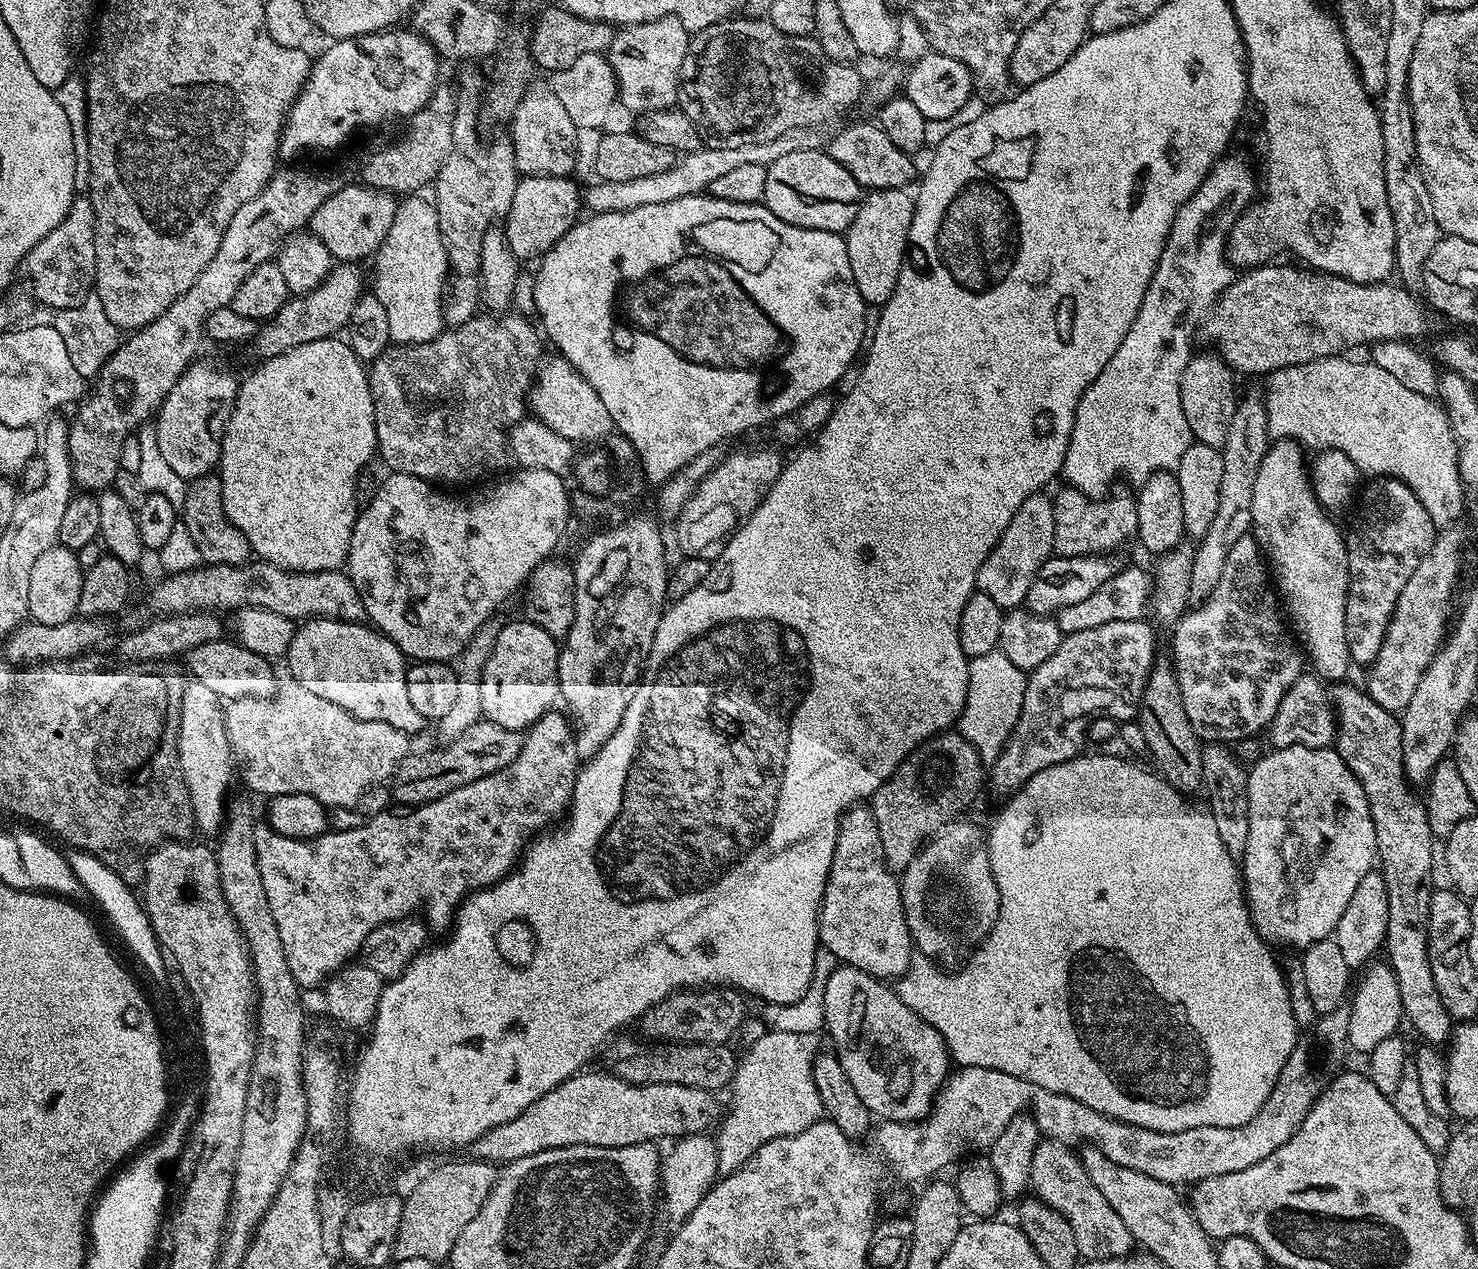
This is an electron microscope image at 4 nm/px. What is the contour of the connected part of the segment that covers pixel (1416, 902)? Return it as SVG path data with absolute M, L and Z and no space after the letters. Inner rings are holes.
M1340 682L1331 689L1330 703L1336 714L1336 752L1346 762L1346 766L1358 778L1362 790L1366 794L1366 802L1370 806L1370 814L1376 831L1376 859L1378 871L1384 876L1386 893L1389 895L1389 922L1386 926L1382 947L1386 954L1386 963L1392 968L1394 978L1398 982L1398 994L1402 994L1402 1010L1404 1020L1417 1032L1425 1044L1440 1046L1451 1037L1454 1021L1452 1015L1442 1006L1442 997L1438 994L1438 986L1434 986L1434 974L1430 970L1428 959L1428 915L1430 914L1430 898L1433 889L1428 888L1428 875L1432 872L1432 843L1434 837L1428 821L1428 810L1423 799L1415 796L1413 785L1408 783L1402 766L1402 726L1400 716L1386 710L1370 698L1363 687L1355 688L1349 682Z

